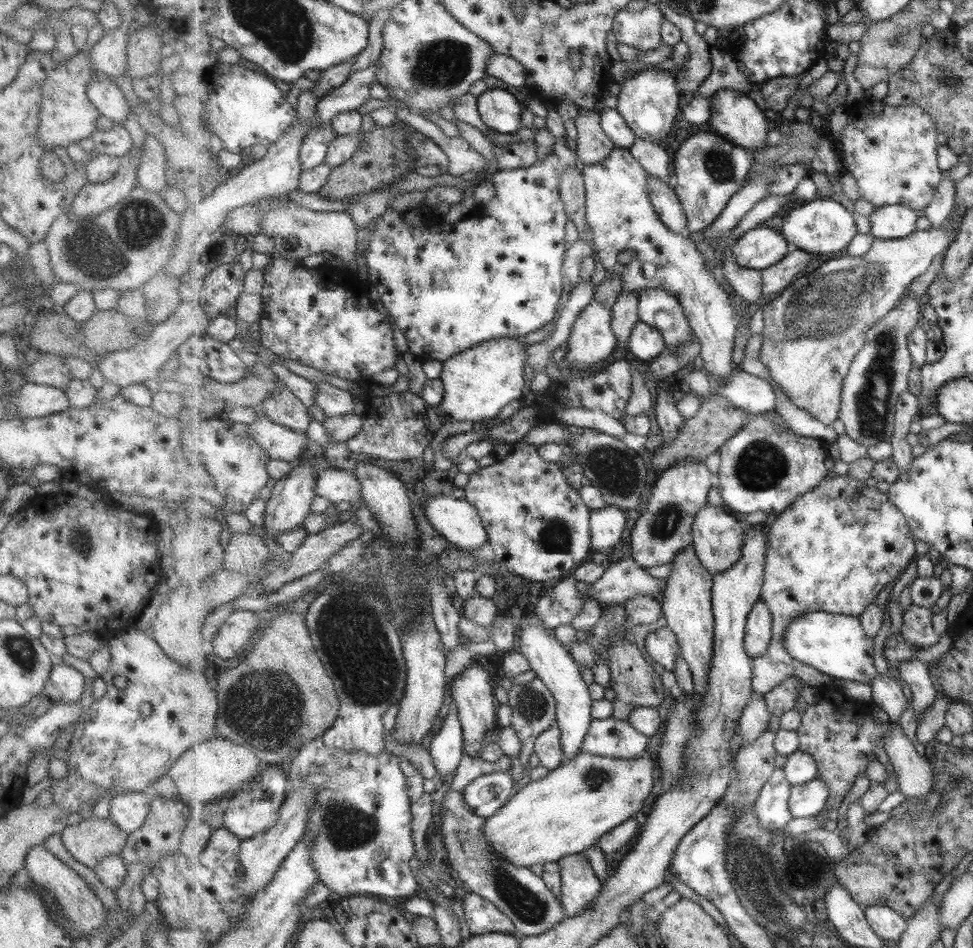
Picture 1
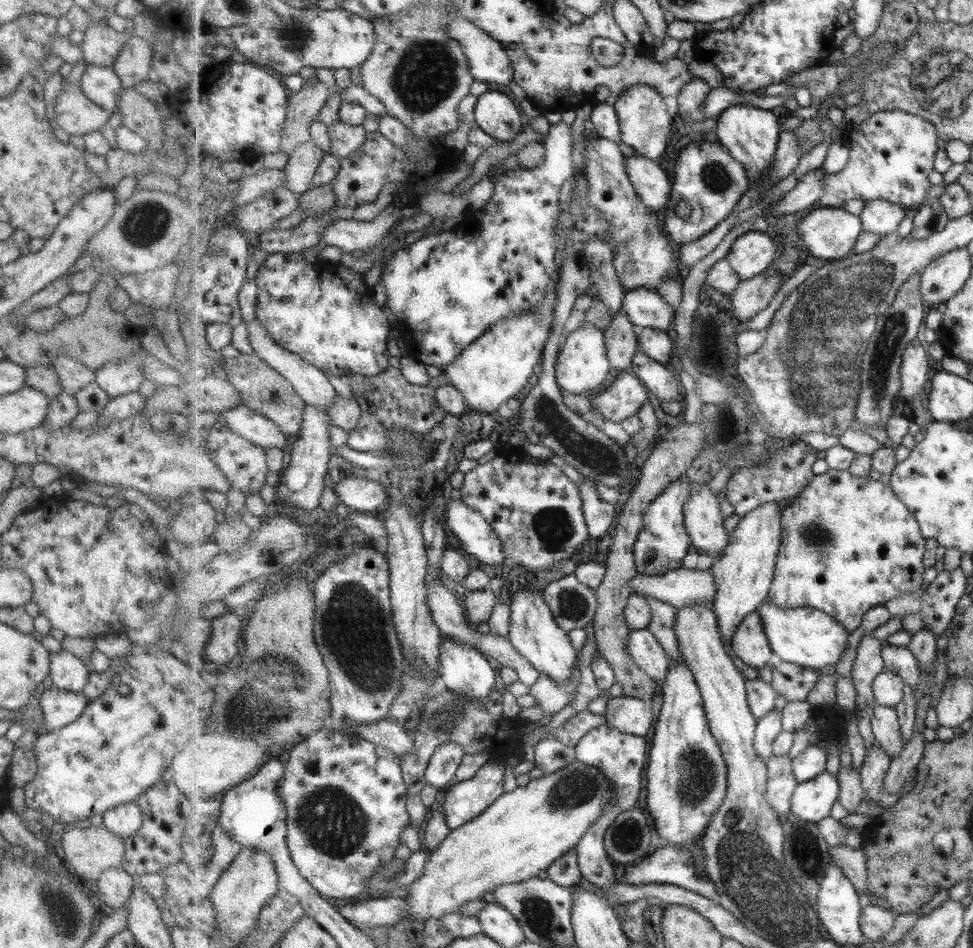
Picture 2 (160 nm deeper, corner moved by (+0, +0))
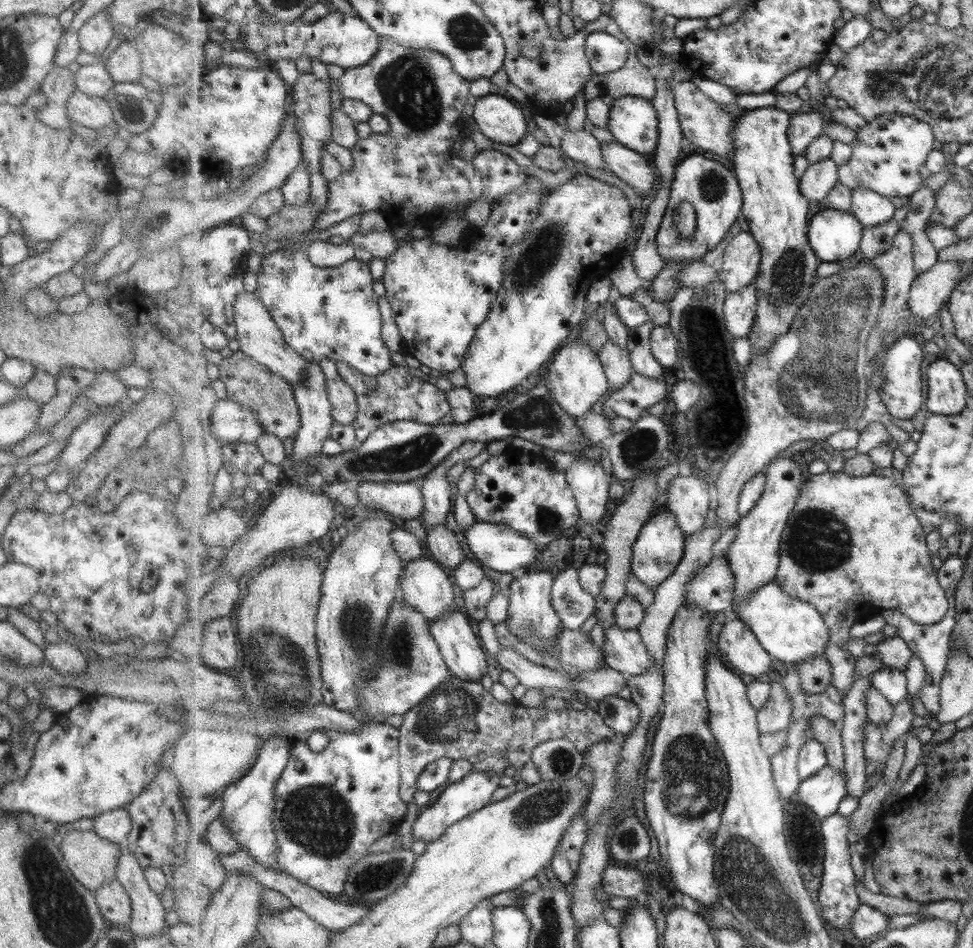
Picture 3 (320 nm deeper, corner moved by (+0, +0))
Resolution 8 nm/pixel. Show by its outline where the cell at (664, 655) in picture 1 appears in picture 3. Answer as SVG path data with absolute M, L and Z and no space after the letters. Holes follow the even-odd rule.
M618 627L606 630L604 661L612 669L630 677L645 674L655 664L649 648L643 644L639 630Z

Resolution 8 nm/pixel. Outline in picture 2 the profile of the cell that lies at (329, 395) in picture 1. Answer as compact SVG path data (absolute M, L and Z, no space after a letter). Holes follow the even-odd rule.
M258 318L246 322L246 324L249 336L248 342L258 357L262 358L269 366L272 366L276 372L280 372L287 381L291 382L297 394L303 398L307 405L323 407L329 410L332 407L336 393L333 384L329 382L329 378L325 376L325 373L314 364L307 362L301 355L292 353L288 348L277 343Z

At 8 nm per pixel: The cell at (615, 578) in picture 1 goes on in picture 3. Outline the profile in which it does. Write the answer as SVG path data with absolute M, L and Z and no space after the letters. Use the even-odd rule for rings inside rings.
M716 556L714 560L699 575L695 575L687 587L687 599L683 606L695 606L703 608L710 614L722 613L723 610L731 608L733 610L733 595L735 595L735 574L729 566L727 556Z

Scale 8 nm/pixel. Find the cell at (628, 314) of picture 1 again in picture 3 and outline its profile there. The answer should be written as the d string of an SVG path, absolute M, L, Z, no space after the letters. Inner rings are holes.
M610 340L598 353L605 367L607 379L611 380L611 391L623 389L635 372L627 348L620 348Z

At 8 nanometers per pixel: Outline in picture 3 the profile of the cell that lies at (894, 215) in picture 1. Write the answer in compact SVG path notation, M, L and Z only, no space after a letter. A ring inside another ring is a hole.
M857 187L852 190L852 207L850 212L858 218L865 229L893 220L895 210L897 208L889 200L889 197L875 192L875 190L867 187Z

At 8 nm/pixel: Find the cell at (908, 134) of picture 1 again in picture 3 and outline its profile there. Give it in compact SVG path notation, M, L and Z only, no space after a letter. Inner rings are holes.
M888 113L867 124L856 134L851 143L851 161L839 168L840 181L849 188L867 187L883 196L912 197L924 181L919 176L919 168L926 166L935 148L935 134L927 122L910 115Z

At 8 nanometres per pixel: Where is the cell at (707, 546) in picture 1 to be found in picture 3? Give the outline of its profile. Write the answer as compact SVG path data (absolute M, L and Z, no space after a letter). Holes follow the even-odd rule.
M677 475L668 485L661 505L677 518L686 535L704 530L705 516L709 514L711 485L708 479L698 479L697 475Z

